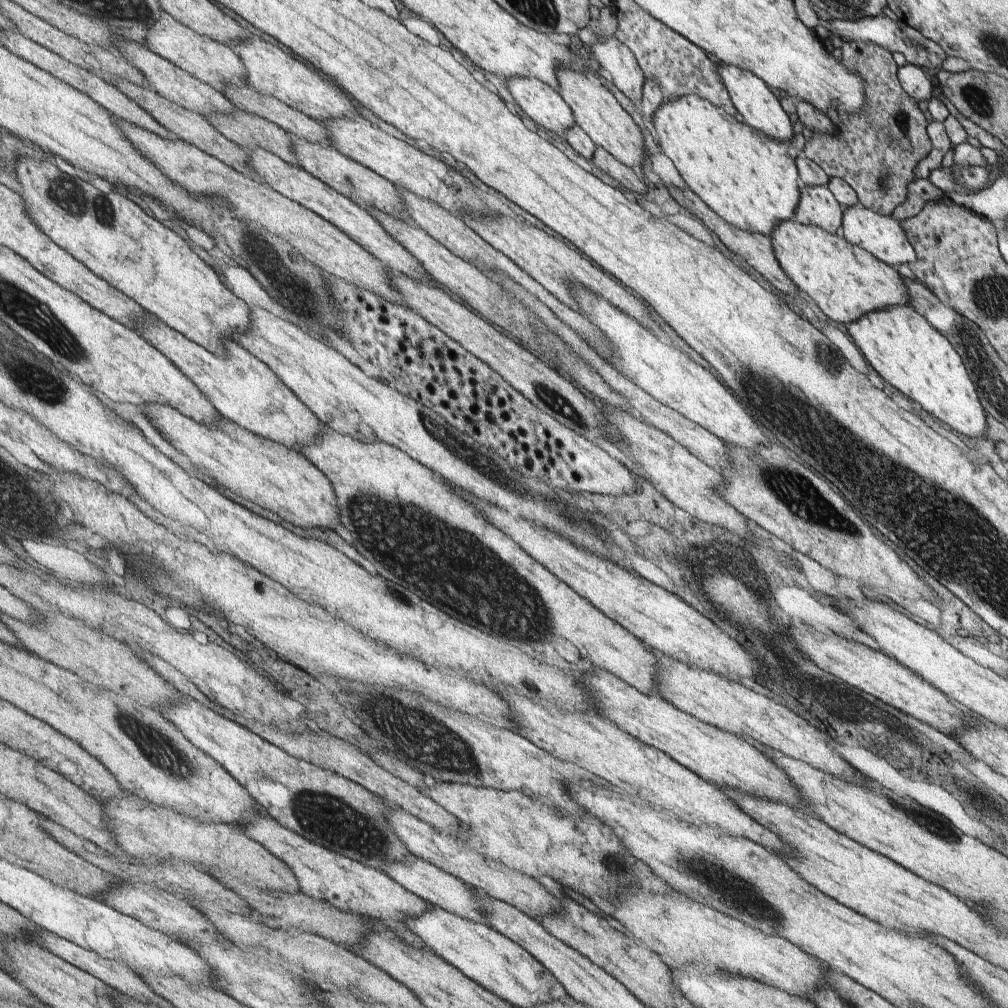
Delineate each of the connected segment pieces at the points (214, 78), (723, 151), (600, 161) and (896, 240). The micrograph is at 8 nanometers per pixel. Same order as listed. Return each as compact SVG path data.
M161 13L160 18L152 26L145 28L143 45L154 54L179 66L188 74L207 82L221 93L224 93L224 84L247 86L244 64L230 46L216 42L208 36L200 35L195 29L188 28L168 13Z
M694 94L668 100L664 98L651 121L662 152L674 163L686 186L726 222L748 232L769 236L776 223L794 218L800 198L798 156L807 143L804 138L798 136L789 141L773 139L749 124L739 122L724 108Z
M596 145L592 161L596 168L601 168L616 182L620 182L624 188L636 192L638 197L646 196L644 182L638 178L629 166L614 158L605 148Z
M860 202L844 208L840 232L849 243L867 250L888 266L910 264L916 258L916 251L907 239L900 221L897 221L893 216L882 216L864 207Z

